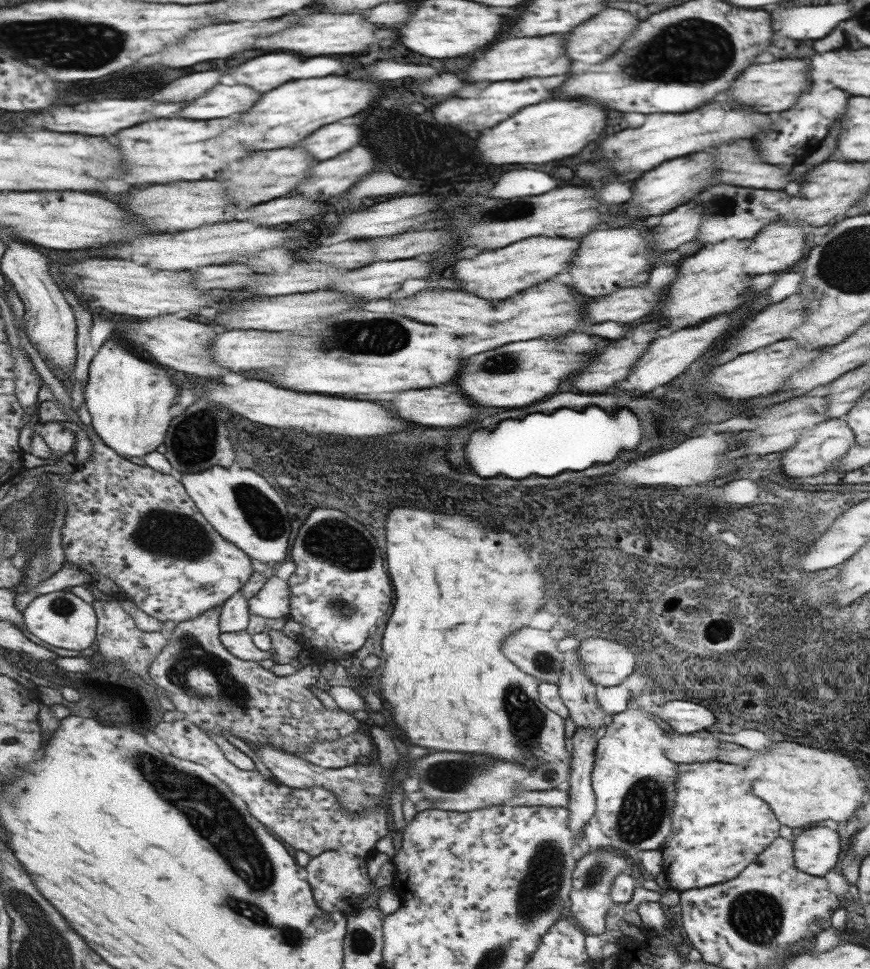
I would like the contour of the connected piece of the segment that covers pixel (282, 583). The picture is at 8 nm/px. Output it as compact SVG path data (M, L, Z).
M272 576L251 603L251 612L264 618L285 618L292 616L292 586L290 579Z

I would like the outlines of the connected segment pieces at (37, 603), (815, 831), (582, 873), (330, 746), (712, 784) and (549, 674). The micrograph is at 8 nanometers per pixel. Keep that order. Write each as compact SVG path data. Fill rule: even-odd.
M72 591L40 595L26 609L25 618L31 636L42 638L58 648L81 651L98 640L99 616L95 604L82 600Z
M816 824L796 831L793 840L793 860L802 872L823 877L838 860L840 838L836 830Z
M601 847L585 855L574 869L573 890L570 891L570 902L572 902L570 912L574 916L572 920L586 932L586 935L600 936L606 930L606 916L612 902L610 898L612 881L616 875L622 873L624 868L626 868L626 860L618 856L613 847Z
M354 731L346 737L334 741L316 741L310 746L303 758L324 768L346 768L356 764L358 756L369 757L372 752L372 742L362 731Z
M718 761L677 764L677 783L673 784L676 796L672 807L674 826L670 827L670 840L666 840L666 844L660 847L663 872L666 872L670 889L681 893L732 880L765 851L762 848L768 848L780 837L781 821L774 816L768 804L754 794L730 794L730 782L738 782L736 764Z
M520 628L502 642L502 652L538 682L559 684L564 655L558 651L558 640L549 631Z

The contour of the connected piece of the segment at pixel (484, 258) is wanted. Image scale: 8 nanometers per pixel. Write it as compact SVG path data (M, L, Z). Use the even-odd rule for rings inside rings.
M530 238L512 246L500 248L496 252L482 252L472 260L468 258L458 260L454 266L454 278L458 280L460 290L464 292L470 292L470 294L474 292L474 296L486 298L486 300L502 300L524 288L530 288L534 284L540 284L564 272L576 250L578 250L578 244L574 240Z

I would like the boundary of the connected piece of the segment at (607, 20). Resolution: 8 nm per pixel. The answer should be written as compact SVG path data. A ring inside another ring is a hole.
M606 8L592 16L586 24L574 28L574 32L566 34L566 56L572 62L598 64L606 60L624 38L634 30L638 20L616 8Z

